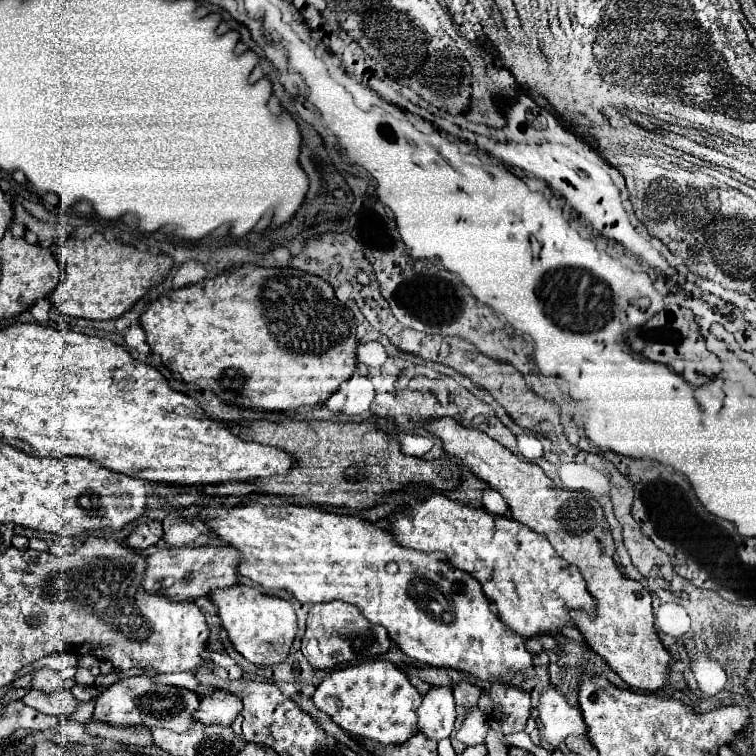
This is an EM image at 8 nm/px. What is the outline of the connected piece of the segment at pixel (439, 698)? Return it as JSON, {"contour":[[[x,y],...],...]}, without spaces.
{"contour":[[[432,685],[422,697],[422,705],[418,707],[418,729],[430,739],[444,739],[450,737],[454,719],[456,711],[452,687]]]}

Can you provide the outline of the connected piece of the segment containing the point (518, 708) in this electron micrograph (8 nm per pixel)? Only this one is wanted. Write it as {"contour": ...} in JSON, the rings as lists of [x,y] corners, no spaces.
{"contour":[[[496,685],[496,721],[506,735],[524,731],[530,717],[530,695],[524,689],[510,685]]]}

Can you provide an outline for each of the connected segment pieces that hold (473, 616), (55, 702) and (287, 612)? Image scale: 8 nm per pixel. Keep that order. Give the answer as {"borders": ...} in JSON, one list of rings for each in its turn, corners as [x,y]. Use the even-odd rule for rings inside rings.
{"borders":[[[[194,493],[186,497],[178,497],[168,501],[174,507],[190,507],[204,505],[212,511],[200,513],[204,523],[212,527],[212,531],[232,547],[242,551],[240,575],[252,579],[254,583],[266,589],[286,589],[300,603],[326,603],[326,601],[346,601],[356,605],[370,623],[382,625],[388,629],[390,639],[412,659],[432,665],[432,667],[452,667],[464,673],[470,673],[478,679],[494,679],[510,669],[526,669],[532,663],[532,655],[524,647],[524,637],[506,629],[500,617],[490,609],[490,601],[486,603],[486,595],[482,587],[470,573],[462,573],[454,569],[444,553],[418,553],[412,549],[402,549],[394,545],[394,539],[386,529],[380,529],[364,519],[350,515],[334,515],[310,505],[294,505],[280,497],[260,495],[256,499],[248,499],[236,503],[228,511],[216,511],[226,501],[212,499],[208,503]],[[394,563],[396,571],[388,573],[386,565]]],[[[30,689],[24,697],[22,703],[38,709],[40,713],[46,715],[56,715],[56,717],[70,717],[72,711],[76,711],[78,701],[70,691],[56,691],[56,693],[42,693],[38,689]]],[[[246,585],[214,589],[208,593],[208,597],[216,607],[216,613],[228,631],[234,649],[242,657],[254,665],[276,665],[288,657],[296,635],[296,613],[286,599],[260,593],[258,589]]]]}

